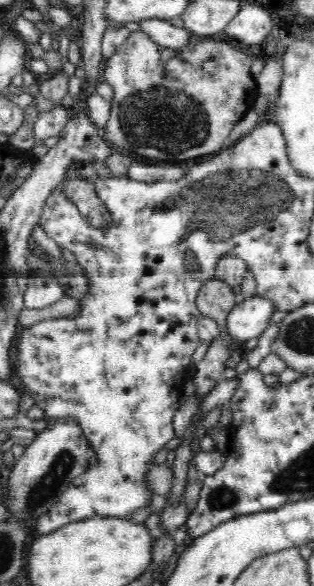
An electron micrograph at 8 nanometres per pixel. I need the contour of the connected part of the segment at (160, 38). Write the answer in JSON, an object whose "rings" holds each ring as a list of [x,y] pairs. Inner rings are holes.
{"rings":[[[149,18],[149,20],[141,20],[139,26],[141,31],[149,35],[157,44],[169,47],[171,50],[187,50],[187,46],[193,42],[190,40],[192,37],[190,32],[187,32],[185,28],[171,25],[169,19]]]}

